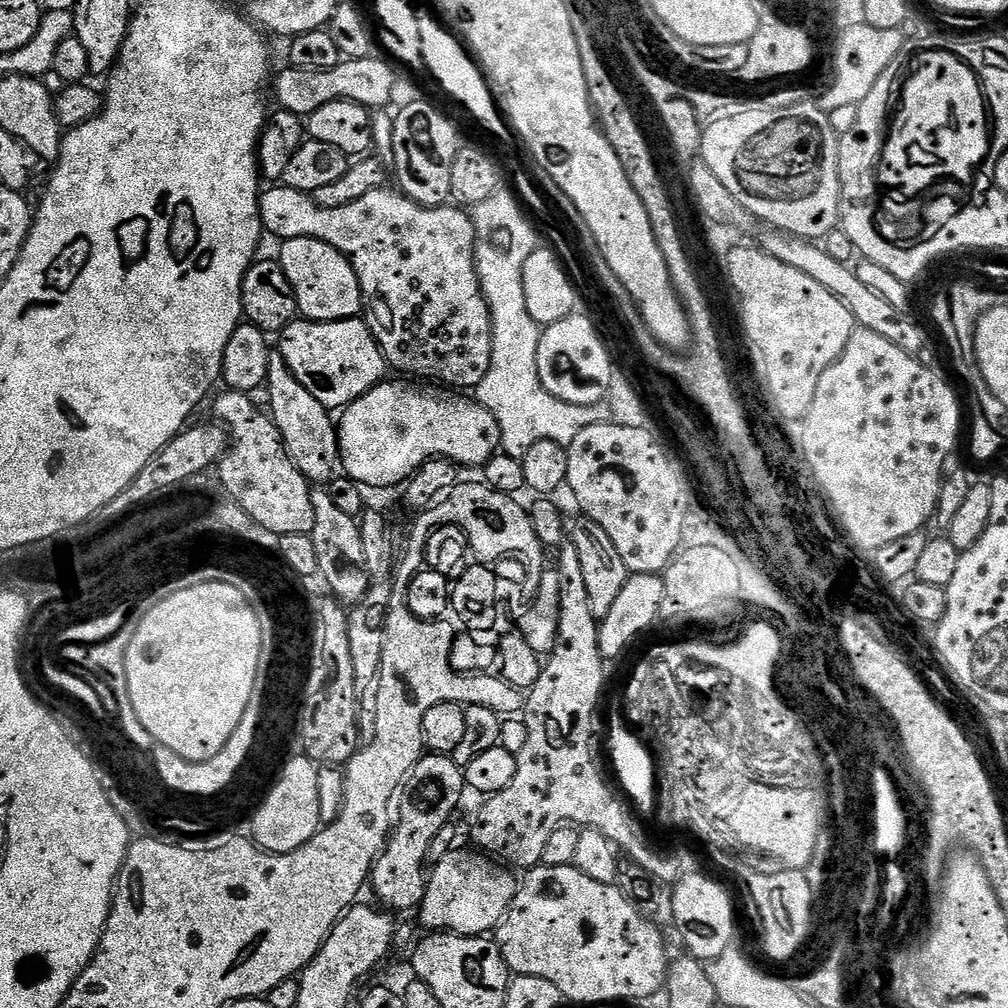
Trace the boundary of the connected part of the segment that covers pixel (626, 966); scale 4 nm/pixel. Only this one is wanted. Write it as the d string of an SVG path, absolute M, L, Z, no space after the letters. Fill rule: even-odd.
M544 864L531 869L525 876L528 877L519 881L519 888L512 905L494 932L495 942L500 947L502 958L508 963L509 973L518 976L546 978L546 982L554 982L554 986L558 986L561 997L573 1005L577 1000L600 1000L608 999L610 996L635 996L638 1002L644 1002L647 996L652 996L659 988L661 991L665 987L670 955L668 956L668 948L664 945L664 936L651 924L653 921L641 913L635 903L624 896L620 887L617 887L616 884L594 882L594 878L586 878L586 874L582 874L582 870L578 870L572 864L566 866Z

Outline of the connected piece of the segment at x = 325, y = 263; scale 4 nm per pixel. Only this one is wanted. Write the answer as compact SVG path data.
M290 238L279 245L278 263L290 278L297 313L305 320L334 322L354 320L364 311L364 295L354 274L354 266L334 246L318 242L318 238Z

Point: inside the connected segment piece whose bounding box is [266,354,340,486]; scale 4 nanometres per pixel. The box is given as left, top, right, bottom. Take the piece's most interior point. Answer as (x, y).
(311, 439)

